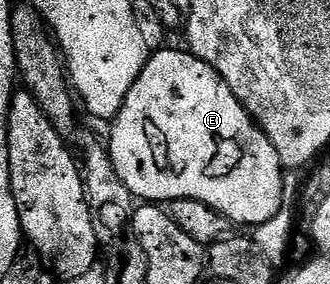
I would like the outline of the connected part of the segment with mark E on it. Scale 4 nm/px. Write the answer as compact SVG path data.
M166 46L155 51L147 59L146 65L144 65L141 74L138 75L132 86L132 90L128 90L128 94L122 103L122 109L119 110L118 115L114 117L109 125L109 128L111 128L108 147L112 162L116 166L116 174L120 174L124 186L128 186L130 193L139 201L159 200L159 202L165 202L176 198L196 198L196 202L204 202L208 206L212 206L212 210L216 210L235 225L250 224L249 226L257 226L268 222L268 218L272 218L284 206L282 199L284 169L276 150L272 146L272 142L268 142L268 138L258 129L253 118L244 110L244 106L240 106L236 94L232 94L232 90L228 90L228 86L220 78L220 74L216 74L216 70L212 65L196 58L194 53L189 50L177 52L176 49L170 47Z

